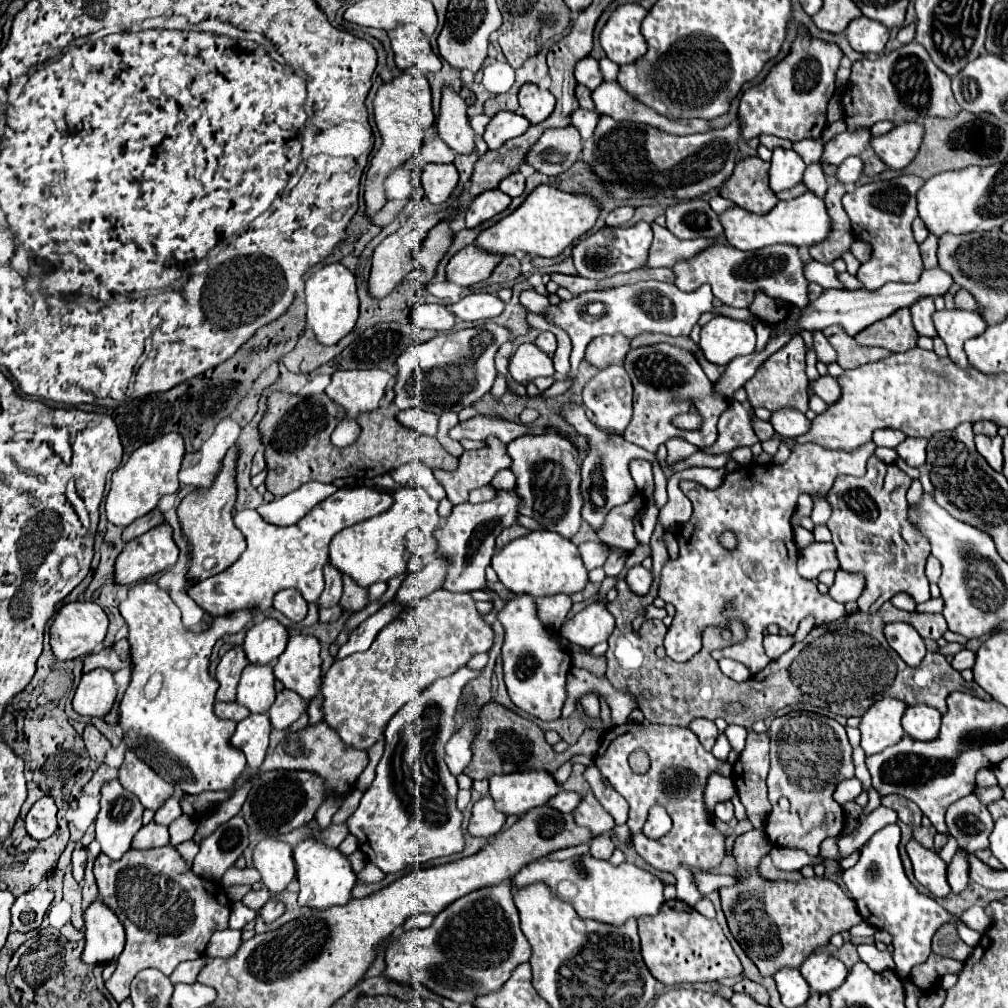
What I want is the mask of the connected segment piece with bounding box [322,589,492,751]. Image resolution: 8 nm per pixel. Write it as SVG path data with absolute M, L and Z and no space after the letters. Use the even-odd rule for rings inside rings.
M438 589L420 599L416 605L404 609L398 619L394 619L390 625L386 625L386 629L378 633L368 651L334 661L322 683L322 709L326 715L324 721L340 735L340 739L348 747L368 751L376 741L384 737L386 723L406 701L420 695L434 679L452 675L456 669L464 667L474 653L486 653L490 647L492 629L482 621L480 613L474 607L474 599L468 593L450 593L446 589Z

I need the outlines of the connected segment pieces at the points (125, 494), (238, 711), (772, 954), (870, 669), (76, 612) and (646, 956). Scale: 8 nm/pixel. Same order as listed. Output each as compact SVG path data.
M166 433L160 439L144 443L138 447L130 459L118 467L112 475L112 487L106 497L108 521L118 527L128 527L138 517L150 513L158 501L178 491L178 471L184 457L184 439L180 433Z
M216 703L214 713L218 719L232 719L232 721L242 721L250 715L250 711L238 703Z
M760 829L738 835L732 855L738 861L742 881L734 887L720 889L722 909L730 931L762 975L774 975L784 967L800 967L808 955L828 945L834 933L848 931L862 921L856 903L846 897L834 881L812 877L796 885L788 881L760 879L756 875L756 865L770 849L772 843Z
M890 601L880 607L878 613L854 613L846 615L838 621L814 627L808 637L796 645L792 645L780 659L774 659L762 669L758 675L750 677L744 683L736 683L726 677L718 661L712 659L712 649L728 647L745 639L746 632L740 623L732 619L728 621L732 632L732 640L726 641L721 636L718 627L708 627L702 634L702 651L686 661L676 663L664 651L664 635L666 625L656 619L646 619L642 623L638 641L640 649L644 651L644 663L638 669L624 669L614 657L614 647L610 645L606 651L608 671L606 679L626 693L634 693L638 701L638 709L650 723L664 723L664 725L678 725L688 727L692 719L726 719L726 723L736 723L746 729L752 729L756 721L762 721L774 715L778 709L786 705L806 703L814 707L822 707L842 717L862 717L878 699L896 697L906 705L926 703L938 709L942 715L946 713L946 697L952 691L968 691L984 701L990 701L990 695L978 683L966 683L962 675L948 665L934 665L934 667L920 667L912 669L888 647L888 641L882 633L886 623L904 621L910 623L920 633L923 639L937 640L948 629L946 619L940 613L918 613L918 611L902 611L896 609Z
M74 601L74 603L66 603L58 609L56 619L50 627L50 637L52 637L52 651L56 655L58 661L68 661L68 659L76 659L80 655L90 655L94 653L104 637L106 637L106 627L108 627L108 617L102 611L100 605L96 603L88 603L88 601Z
M680 899L666 901L652 917L638 919L640 953L652 977L666 987L698 981L720 981L742 973L738 955L726 939L718 921L710 921Z

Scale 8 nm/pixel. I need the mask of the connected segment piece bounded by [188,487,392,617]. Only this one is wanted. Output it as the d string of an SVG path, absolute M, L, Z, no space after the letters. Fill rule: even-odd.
M338 489L326 501L320 501L304 519L288 527L266 523L254 509L238 511L234 515L234 523L246 537L246 551L226 571L212 575L192 587L188 595L212 617L232 615L236 611L252 611L254 615L262 615L266 609L272 607L274 595L288 587L298 589L308 603L314 603L324 591L322 565L328 559L330 539L344 527L366 521L386 511L390 503L390 493L380 489Z

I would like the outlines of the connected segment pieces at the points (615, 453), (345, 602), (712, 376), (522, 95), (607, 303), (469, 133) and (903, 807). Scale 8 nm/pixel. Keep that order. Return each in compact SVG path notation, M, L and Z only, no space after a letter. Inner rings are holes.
M574 405L566 407L564 411L564 417L570 425L576 427L576 431L580 435L586 437L586 441L590 441L590 449L584 457L584 463L582 463L582 497L584 497L584 507L582 507L582 517L598 531L604 523L604 517L606 513L616 507L616 505L622 505L626 501L630 501L634 495L636 495L636 485L634 485L634 479L630 477L628 473L628 463L634 461L634 459L645 459L650 461L654 469L655 478L655 506L661 509L668 501L667 495L667 478L665 477L660 465L656 463L654 453L644 451L640 449L638 445L634 443L628 443L622 435L618 433L608 433L604 429L600 429L596 423L592 423L582 409L574 409Z
M342 575L342 583L344 583L344 593L340 599L340 605L350 609L350 611L360 611L362 607L366 607L366 589L356 585L350 577Z
M698 349L696 351L696 359L698 359L698 363L702 365L702 369L704 369L704 373L706 373L706 377L710 379L710 381L718 381L718 377L724 373L724 367L720 365L712 365L712 363L708 363L706 359L704 359L704 353Z
M536 83L522 85L522 89L518 91L518 101L520 101L520 113L530 123L540 123L548 119L556 105L556 99L548 93L548 89L540 89Z
M640 281L634 285L622 285L604 291L586 291L568 301L560 301L558 305L548 305L542 317L560 329L564 329L572 339L572 371L568 377L576 377L578 363L584 357L586 345L598 335L614 335L622 333L628 339L634 339L642 333L664 333L664 335L690 335L698 317L704 311L712 311L712 291L710 285L702 285L696 291L684 293L676 285L660 283L660 281ZM602 303L604 309L600 313L592 313L592 305Z
M444 87L440 113L436 117L436 131L452 151L464 155L474 151L474 131L468 123L466 107L468 105L462 97L458 97L450 87Z
M886 795L886 797L882 797L882 805L894 809L898 813L900 821L906 825L918 827L922 821L922 811L918 809L918 805L902 795Z

